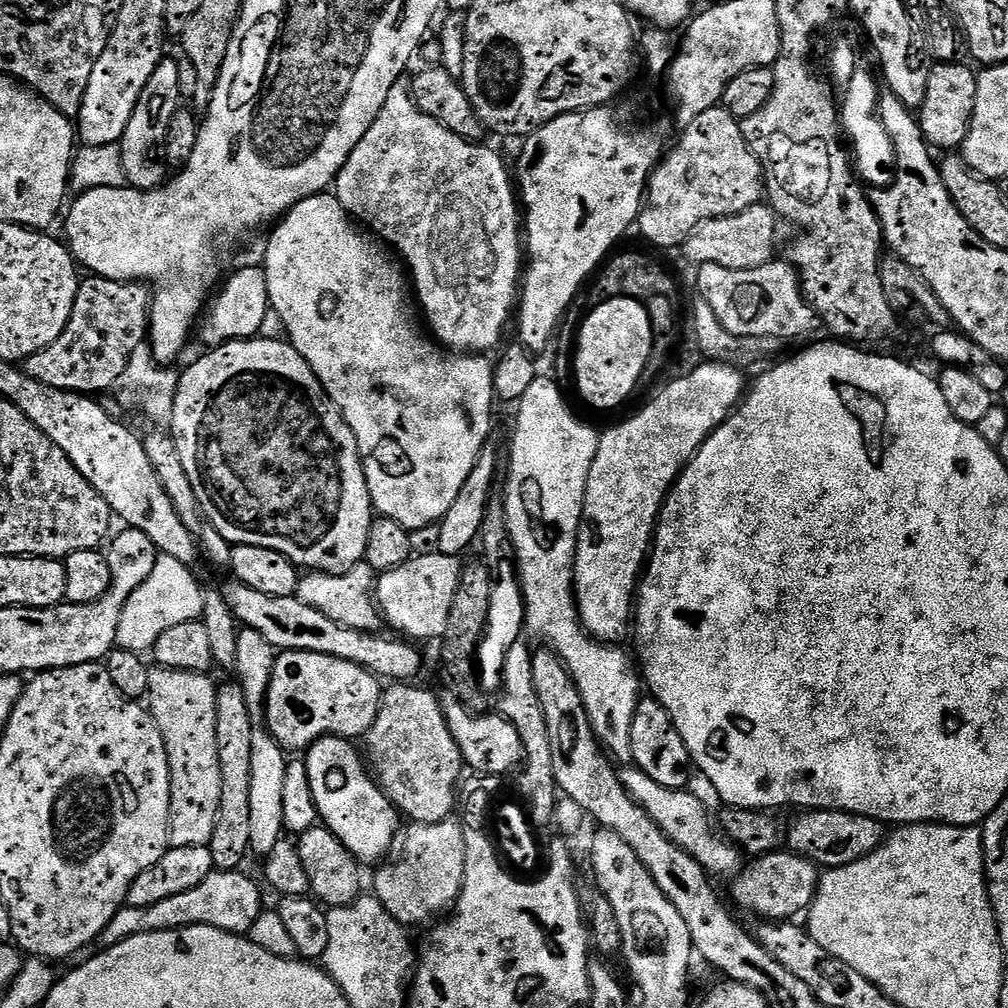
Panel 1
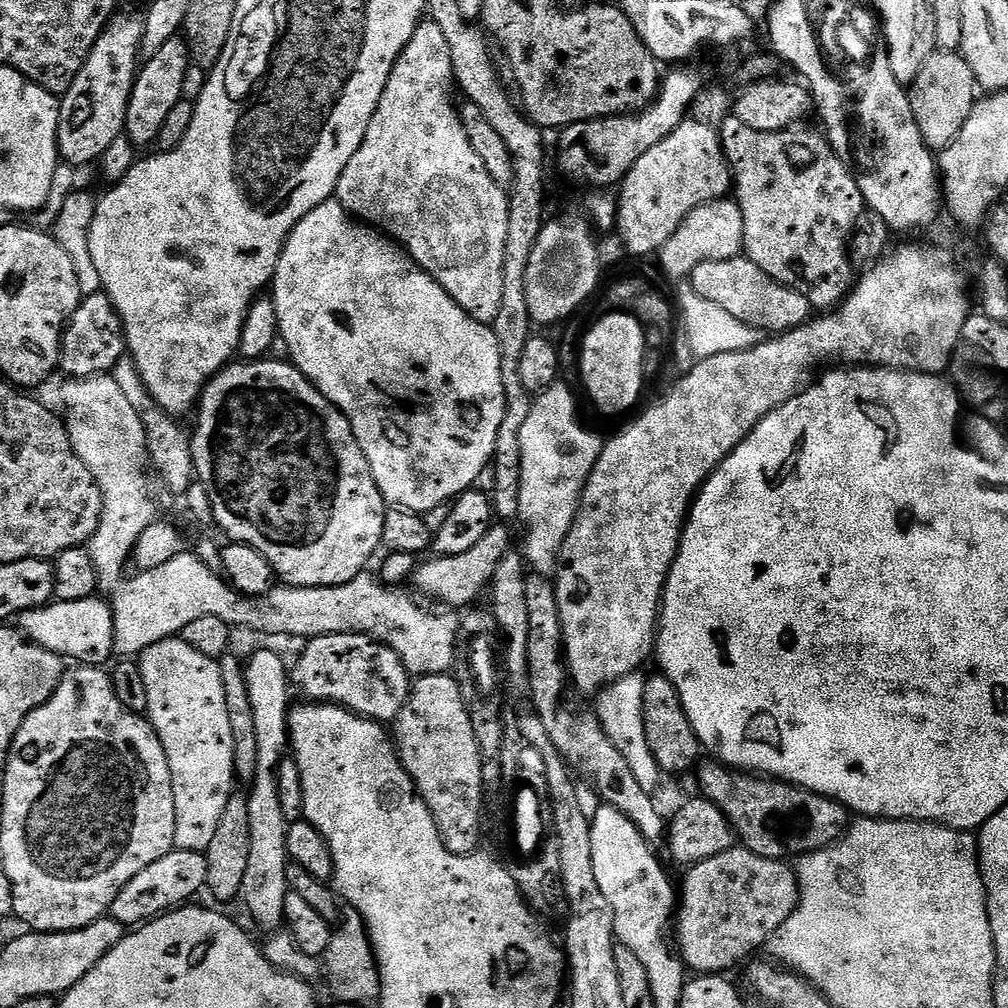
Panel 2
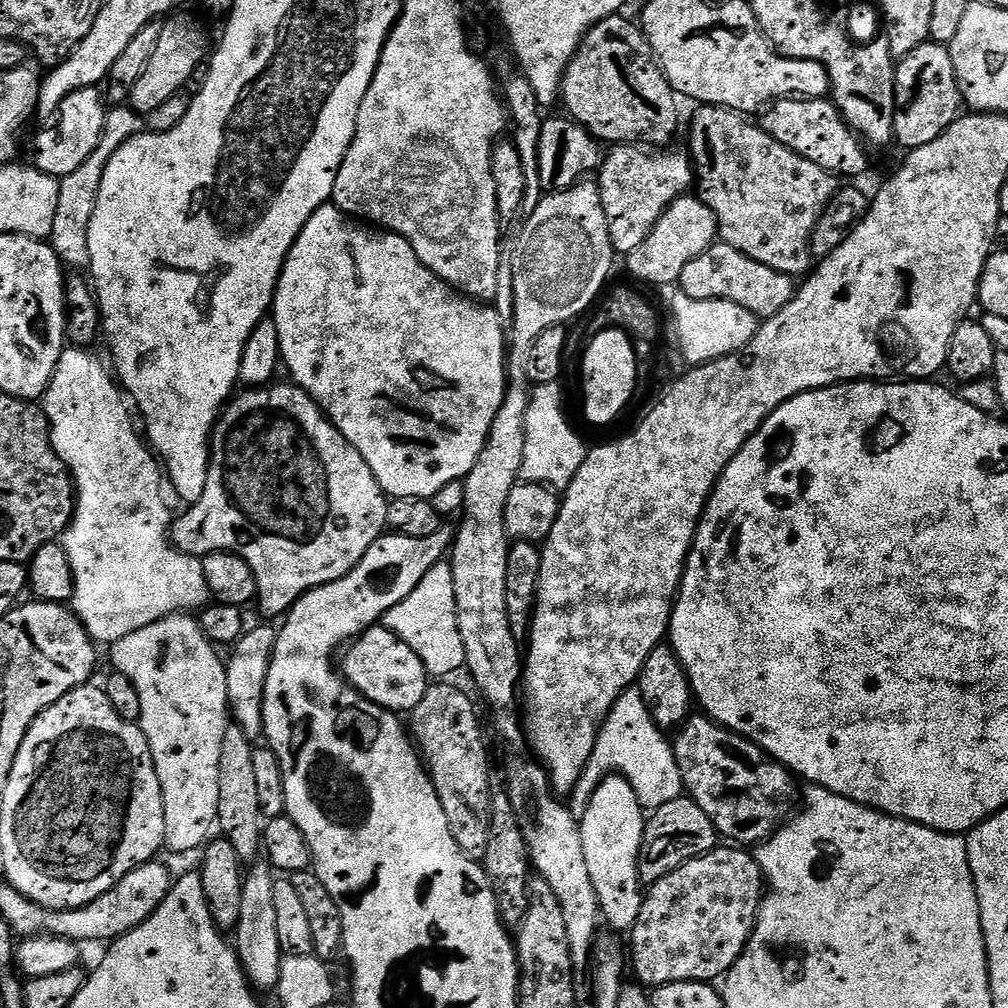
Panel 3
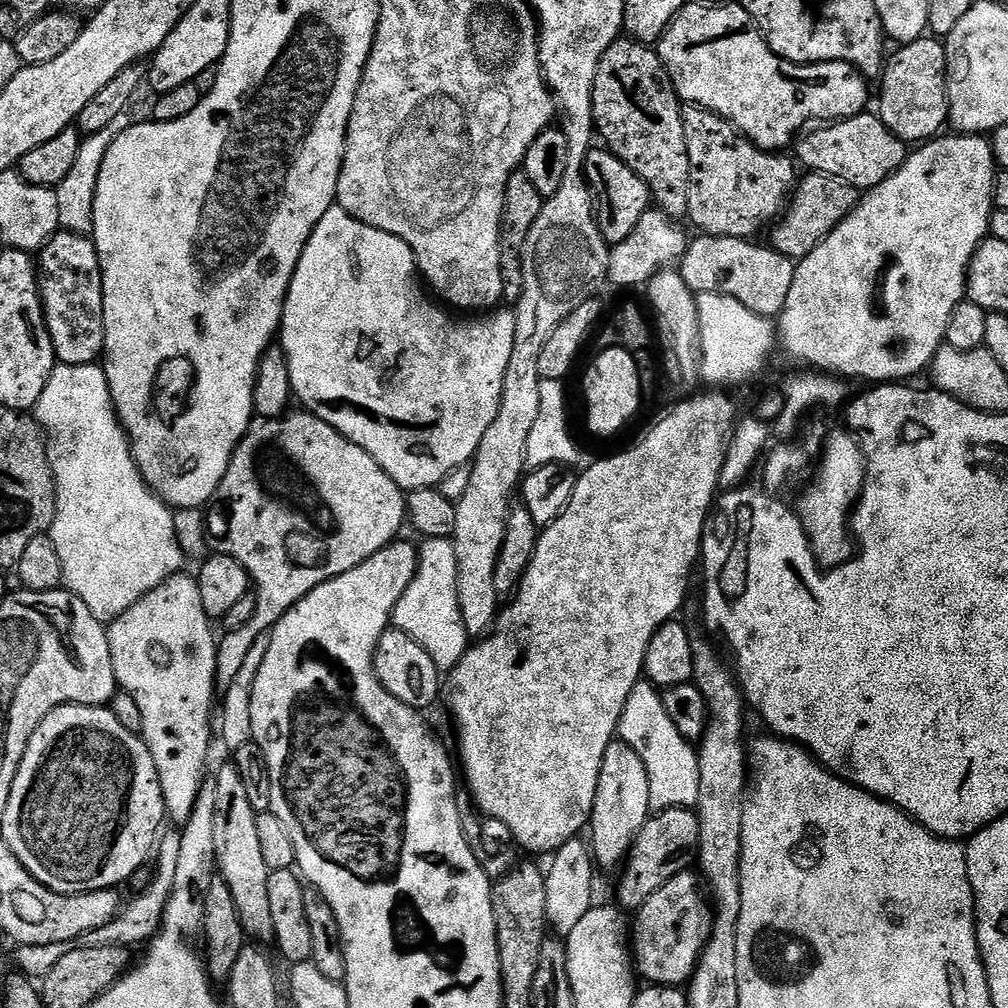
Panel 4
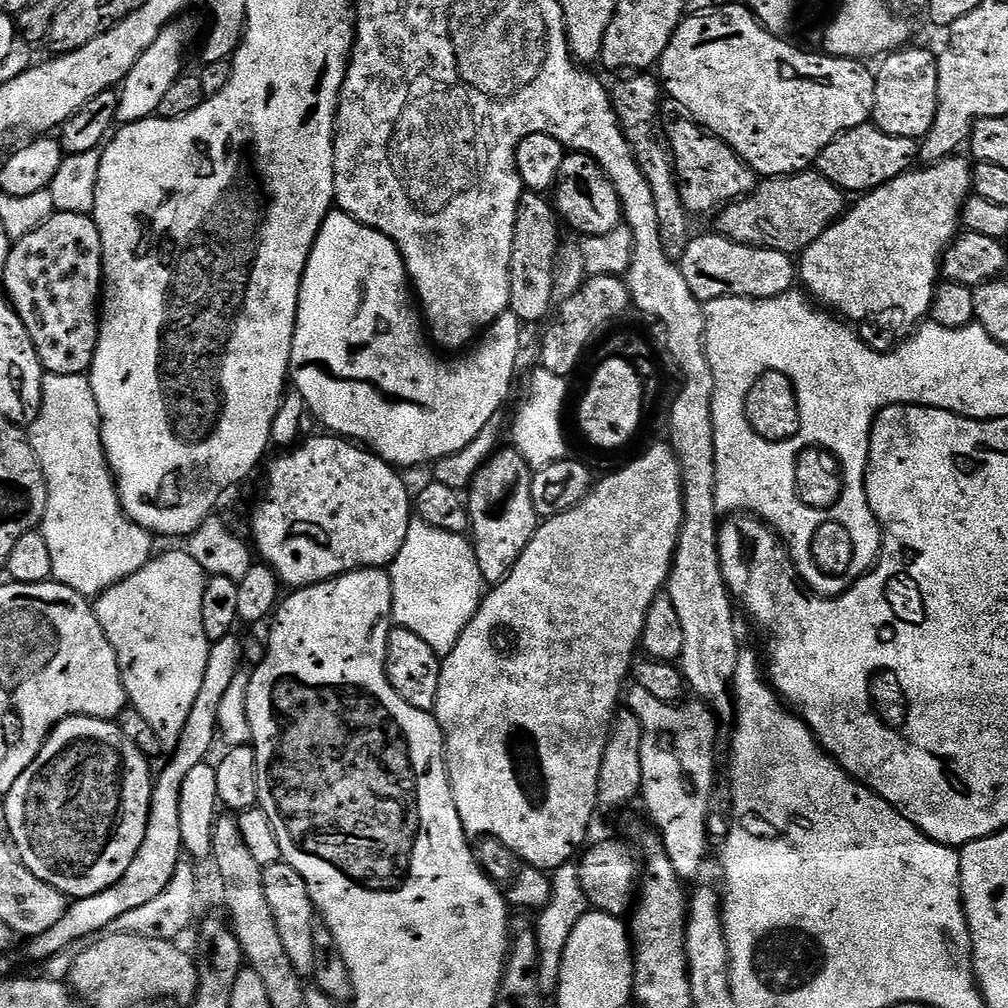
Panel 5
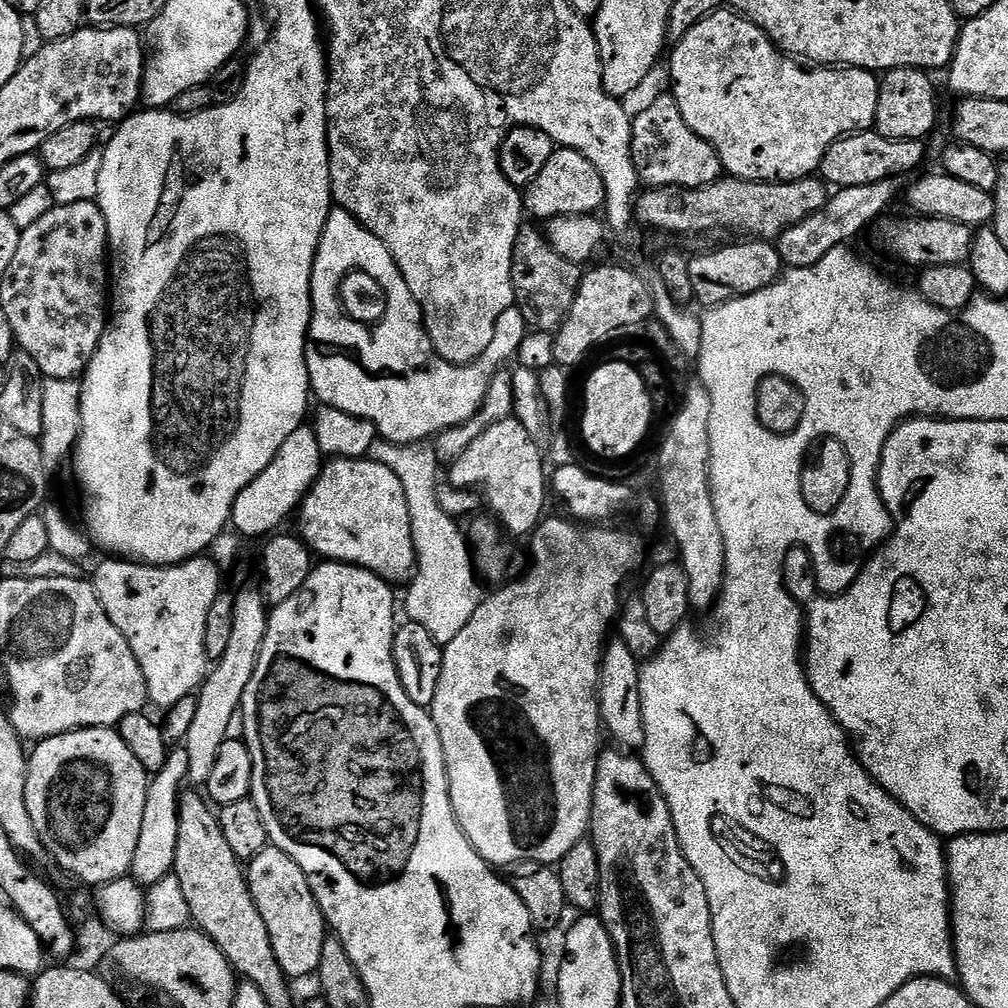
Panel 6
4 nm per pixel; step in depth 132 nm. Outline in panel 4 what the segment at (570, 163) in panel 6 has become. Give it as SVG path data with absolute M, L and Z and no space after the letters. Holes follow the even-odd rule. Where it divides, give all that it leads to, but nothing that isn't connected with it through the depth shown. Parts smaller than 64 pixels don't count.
M593 147L584 163L584 177L588 179L588 188L596 202L596 221L602 230L604 240L610 246L626 242L630 234L634 234L634 226L638 226L638 218L650 210L652 195L648 193L646 182L626 166L607 147Z

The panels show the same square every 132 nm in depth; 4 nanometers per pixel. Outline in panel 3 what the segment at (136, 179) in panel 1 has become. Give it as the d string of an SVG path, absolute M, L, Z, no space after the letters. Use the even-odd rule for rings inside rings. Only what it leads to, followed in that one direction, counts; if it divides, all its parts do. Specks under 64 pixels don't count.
M177 13L163 23L158 47L150 58L146 73L139 79L129 96L130 106L140 115L147 116L150 110L162 106L166 99L181 91L188 83L196 68L201 67L208 54L206 34L203 28L185 13Z

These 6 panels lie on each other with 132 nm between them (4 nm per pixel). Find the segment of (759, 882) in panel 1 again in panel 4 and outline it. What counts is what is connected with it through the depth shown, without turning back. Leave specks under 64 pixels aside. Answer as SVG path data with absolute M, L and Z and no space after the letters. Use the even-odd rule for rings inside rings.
M689 870L676 875L666 886L655 891L637 911L638 918L632 926L634 966L641 979L651 985L685 985L691 979L712 932L712 908L705 893L704 896L702 894L701 879L693 874Z

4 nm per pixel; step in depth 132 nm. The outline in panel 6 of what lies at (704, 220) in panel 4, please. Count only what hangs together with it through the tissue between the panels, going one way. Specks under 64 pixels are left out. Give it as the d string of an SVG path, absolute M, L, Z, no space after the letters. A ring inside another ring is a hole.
M670 94L658 97L632 116L632 157L641 185L650 188L710 186L722 176L718 154L686 126L686 118L682 118L682 110L678 110L678 102Z

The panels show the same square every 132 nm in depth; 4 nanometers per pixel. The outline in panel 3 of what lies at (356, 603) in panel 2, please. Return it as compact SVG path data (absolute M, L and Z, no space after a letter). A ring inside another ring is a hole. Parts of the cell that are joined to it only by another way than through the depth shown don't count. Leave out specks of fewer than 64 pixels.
M80 346L65 347L64 352L60 355L56 373L52 375L52 383L49 384L47 392L42 397L42 407L44 413L48 415L48 426L52 430L52 445L58 454L58 458L62 458L62 462L72 474L76 497L76 510L72 517L72 523L68 525L68 531L62 537L64 549L70 558L70 566L74 570L74 594L70 604L76 617L84 623L84 628L93 641L99 642L101 645L104 643L105 646L111 646L117 644L122 638L126 638L126 634L130 634L134 630L142 630L142 626L150 626L162 619L163 616L195 613L209 603L210 597L206 586L203 559L180 552L173 546L170 539L170 529L173 527L174 516L173 513L166 510L165 503L161 499L159 482L162 479L162 465L151 447L146 443L145 437L141 433L140 436L136 433L136 424L132 421L133 413L130 411L129 401L119 383L114 379L113 373L109 369L108 373L104 369L103 362L98 357L91 356L88 352L91 351ZM451 563L434 565L410 595L384 615L382 626L398 634L398 638L422 658L422 666L426 666L429 677L452 678L459 668L461 671L465 667L466 646L462 646L462 634L458 630Z

